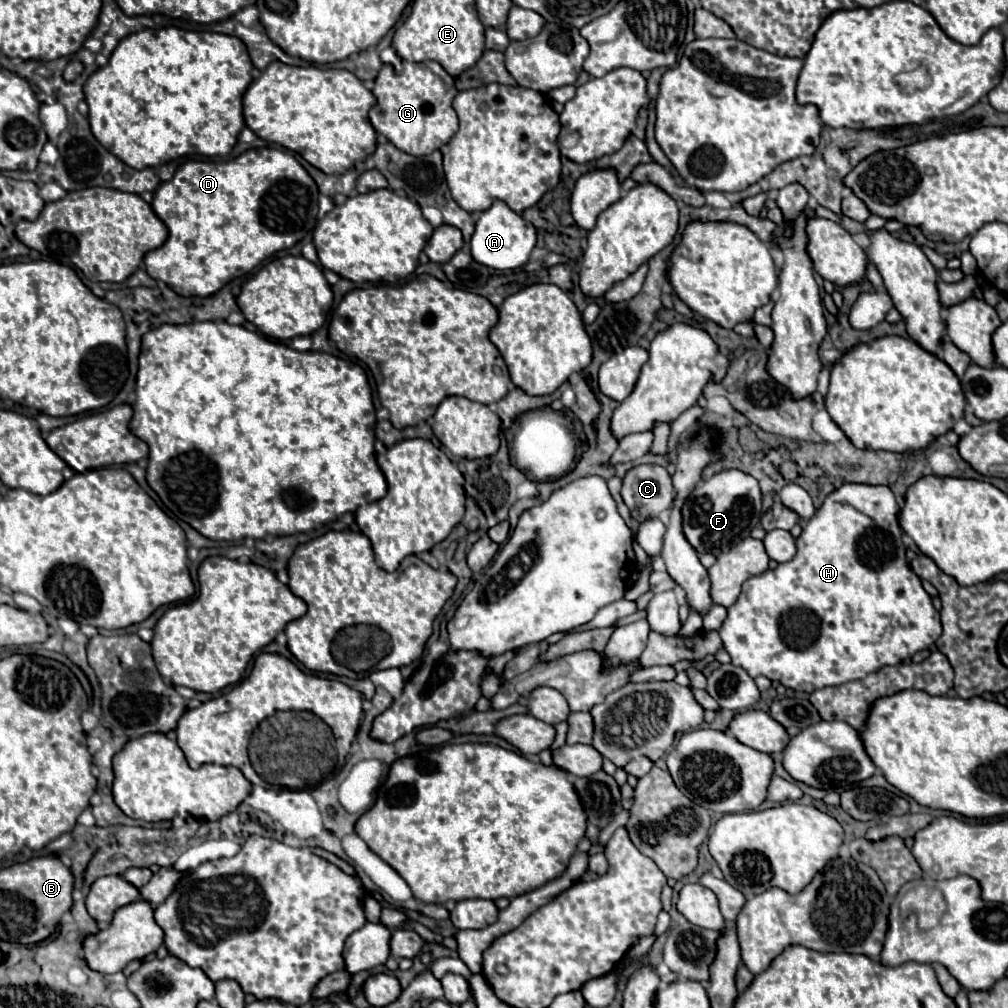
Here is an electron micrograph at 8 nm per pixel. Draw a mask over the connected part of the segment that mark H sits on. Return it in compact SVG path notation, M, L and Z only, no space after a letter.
M844 483L840 489L830 493L824 499L822 507L816 511L816 515L812 519L808 519L802 535L796 539L796 547L798 547L796 557L788 563L780 563L776 569L768 569L766 573L750 577L748 581L744 581L738 601L732 607L728 607L728 617L722 623L718 633L720 633L720 639L724 643L724 649L732 657L732 665L742 667L750 677L764 675L772 681L780 681L784 687L790 687L794 691L812 693L816 689L836 687L836 685L848 683L848 681L864 679L868 673L874 673L884 665L898 665L902 659L914 655L916 651L928 649L930 645L934 645L942 633L940 615L932 605L930 595L924 591L922 581L906 563L906 547L902 543L902 527L898 523L898 511L900 511L900 507L896 503L894 493L884 485Z

